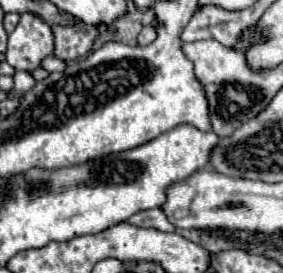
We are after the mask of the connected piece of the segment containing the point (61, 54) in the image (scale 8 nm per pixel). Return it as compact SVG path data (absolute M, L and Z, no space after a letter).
M88 23L76 25L52 25L54 33L54 57L62 61L74 61L86 57L98 39L98 27Z

